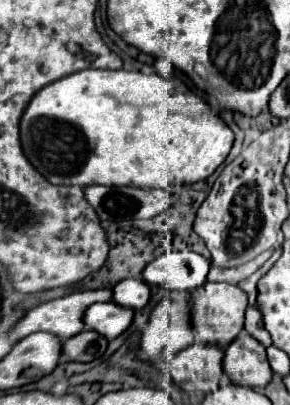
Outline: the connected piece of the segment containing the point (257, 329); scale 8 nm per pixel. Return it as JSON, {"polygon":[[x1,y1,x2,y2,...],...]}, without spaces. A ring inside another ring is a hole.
{"polygon":[[249,306,249,308,247,308,245,330,247,330,255,340,259,340,265,348,271,346,271,336,269,336,269,332,265,330,265,326,263,326,263,322,261,322,261,314,259,314,259,310,257,310,255,306]]}

